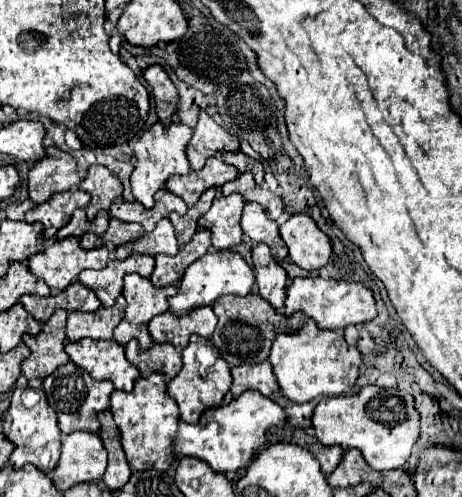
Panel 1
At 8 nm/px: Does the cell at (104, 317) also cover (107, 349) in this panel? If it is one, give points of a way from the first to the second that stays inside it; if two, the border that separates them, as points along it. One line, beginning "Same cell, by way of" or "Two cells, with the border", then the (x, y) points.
Two cells, with the border (67, 340), (71, 342), (77, 342), (77, 340), (82, 340), (83, 338), (88, 337), (99, 340), (113, 339)

